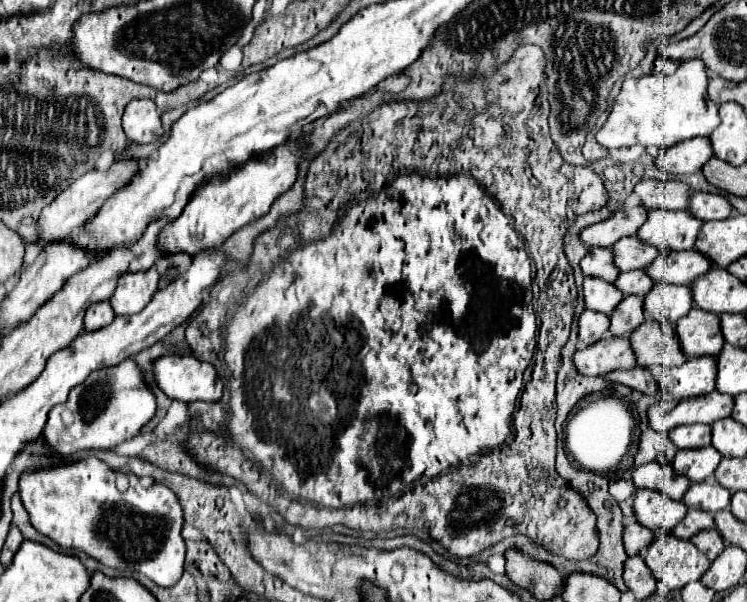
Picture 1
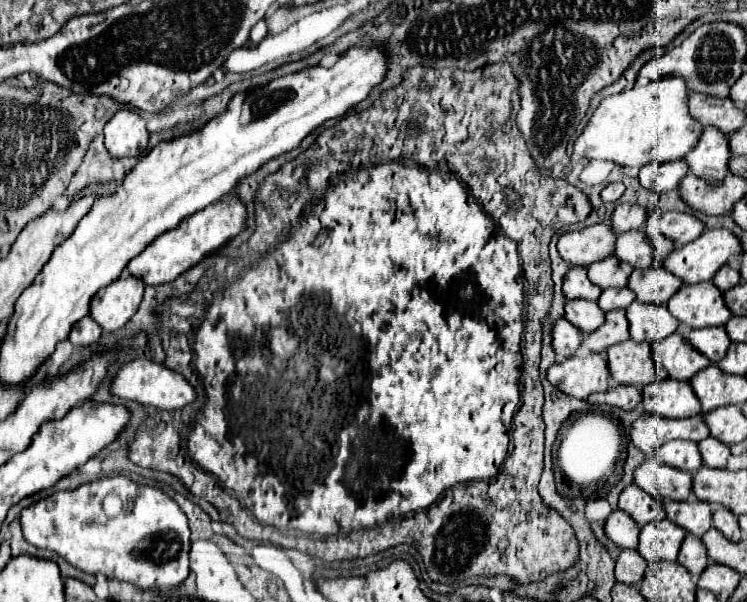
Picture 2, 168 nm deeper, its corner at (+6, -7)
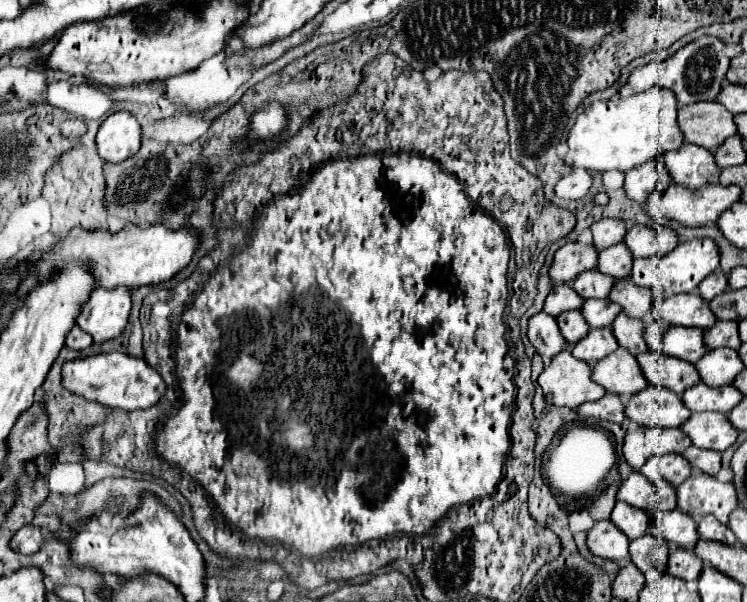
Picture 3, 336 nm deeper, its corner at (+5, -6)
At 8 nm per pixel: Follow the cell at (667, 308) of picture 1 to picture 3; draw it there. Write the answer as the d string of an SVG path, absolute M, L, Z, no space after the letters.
M620 313L612 323L612 335L616 337L618 345L628 349L632 355L640 355L646 351L642 331L644 331L644 323L640 319L626 317L624 313Z

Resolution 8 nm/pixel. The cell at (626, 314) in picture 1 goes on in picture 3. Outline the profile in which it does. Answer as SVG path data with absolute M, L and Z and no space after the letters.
M610 327L590 329L588 335L572 347L572 355L578 357L580 361L586 361L590 367L594 367L596 361L610 355L616 347L618 347L618 343L616 343Z

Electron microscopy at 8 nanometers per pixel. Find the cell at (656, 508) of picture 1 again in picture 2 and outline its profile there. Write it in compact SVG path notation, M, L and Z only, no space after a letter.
M619 508L611 512L605 522L605 534L621 548L637 548L639 530L641 528L635 526L635 522L631 522L631 518L627 518L627 514L623 514Z

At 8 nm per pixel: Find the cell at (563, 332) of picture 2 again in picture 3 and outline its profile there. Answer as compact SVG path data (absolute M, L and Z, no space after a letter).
M536 313L528 319L526 335L544 361L550 361L550 357L566 349L566 341L560 335L556 319L546 313Z

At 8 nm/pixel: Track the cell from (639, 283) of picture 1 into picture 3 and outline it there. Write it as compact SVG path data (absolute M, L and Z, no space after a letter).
M586 299L584 305L580 307L580 313L584 321L590 325L590 329L596 329L612 325L616 315L620 313L620 307L616 303L610 303L608 299L592 299L592 301Z

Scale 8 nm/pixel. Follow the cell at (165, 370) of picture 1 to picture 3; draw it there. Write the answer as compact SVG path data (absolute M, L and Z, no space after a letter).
M118 351L66 361L62 365L62 387L70 393L86 397L88 401L96 401L100 405L108 405L110 409L114 407L124 411L148 409L156 405L166 391L162 377L150 365L146 365L144 359L136 359Z

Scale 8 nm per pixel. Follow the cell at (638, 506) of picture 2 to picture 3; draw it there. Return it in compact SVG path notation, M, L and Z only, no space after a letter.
M616 503L614 511L612 511L612 523L632 541L638 539L646 533L648 529L648 515L642 509L632 509L630 505L624 503Z

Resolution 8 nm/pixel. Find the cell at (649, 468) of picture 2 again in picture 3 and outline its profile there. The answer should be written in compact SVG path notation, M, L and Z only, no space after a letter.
M634 471L618 489L616 493L616 501L624 501L636 509L642 509L651 513L660 507L662 501L666 501L666 509L674 509L676 507L676 495L674 495L674 487L666 481L660 483L660 487L656 489L654 485L650 485L638 471Z

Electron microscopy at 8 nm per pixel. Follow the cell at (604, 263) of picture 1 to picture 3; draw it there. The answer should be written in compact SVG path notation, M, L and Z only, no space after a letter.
M564 283L564 285L554 285L552 287L550 295L544 301L542 311L552 315L552 317L558 317L564 311L580 309L582 303L584 303L584 299L570 287L570 283Z

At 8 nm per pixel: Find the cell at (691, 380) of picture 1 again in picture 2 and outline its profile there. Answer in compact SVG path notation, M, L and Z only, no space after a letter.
M673 378L643 386L643 406L645 412L667 418L689 418L701 412L699 398L691 394L691 384Z

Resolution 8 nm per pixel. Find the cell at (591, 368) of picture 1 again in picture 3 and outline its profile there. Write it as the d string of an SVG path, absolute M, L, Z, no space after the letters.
M560 351L538 377L544 399L556 407L576 409L586 401L598 401L606 391L590 379L590 367L572 357L570 351Z

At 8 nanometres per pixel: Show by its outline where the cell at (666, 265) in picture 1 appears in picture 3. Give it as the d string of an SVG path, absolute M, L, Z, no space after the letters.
M630 279L616 281L608 301L622 307L622 313L628 313L628 317L634 319L646 319L652 307L652 291L646 287L636 287Z

